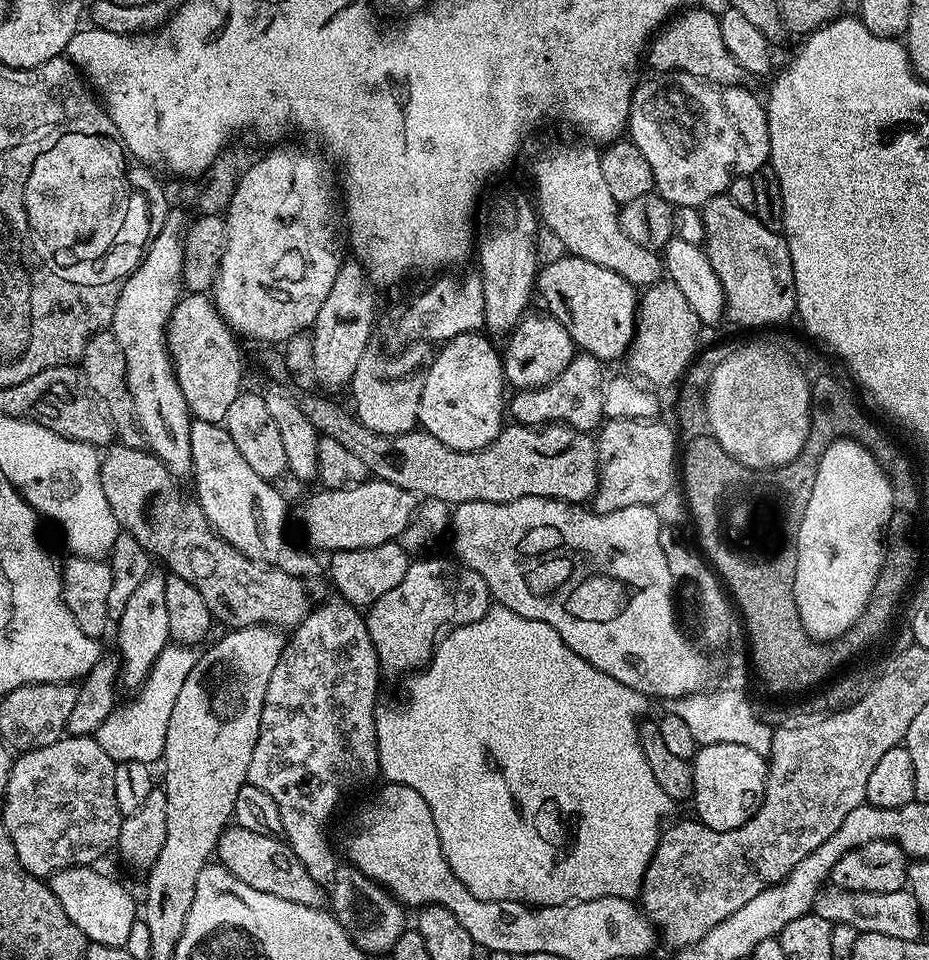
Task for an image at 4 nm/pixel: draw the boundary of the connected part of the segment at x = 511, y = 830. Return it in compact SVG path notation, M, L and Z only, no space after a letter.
M489 607L488 613L478 618L478 622L452 628L449 633L449 636L444 634L439 637L426 667L407 677L408 693L404 701L388 704L385 708L383 705L376 713L379 775L385 776L383 779L389 784L410 786L410 790L418 790L418 794L426 798L426 806L430 806L430 814L434 814L438 842L450 870L454 870L470 894L480 900L513 900L533 906L554 906L607 896L620 896L623 900L637 897L660 841L664 815L672 812L672 806L666 804L662 786L658 786L646 762L646 754L642 754L638 738L638 718L645 715L646 697L602 674L602 670L590 666L590 662L578 658L578 654L562 642L558 630L546 626L546 622L522 618L522 614L514 614L514 610L509 608Z

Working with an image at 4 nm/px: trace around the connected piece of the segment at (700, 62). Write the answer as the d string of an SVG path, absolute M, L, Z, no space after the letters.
M685 7L663 25L647 45L646 64L656 74L685 72L708 84L743 85L746 80L744 68L734 62L734 54L730 54L722 42L719 15L715 11L707 12L704 8Z

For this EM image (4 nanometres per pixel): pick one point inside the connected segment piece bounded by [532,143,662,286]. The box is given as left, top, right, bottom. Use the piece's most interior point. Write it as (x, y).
(572, 199)

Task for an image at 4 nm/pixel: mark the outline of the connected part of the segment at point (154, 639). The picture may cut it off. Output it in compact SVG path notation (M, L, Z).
M153 570L148 577L134 590L130 602L126 602L126 610L115 621L114 636L116 632L116 644L120 647L118 657L120 663L119 679L123 687L139 689L147 680L155 660L162 650L170 644L170 621L166 611L166 579L159 576L159 571Z

